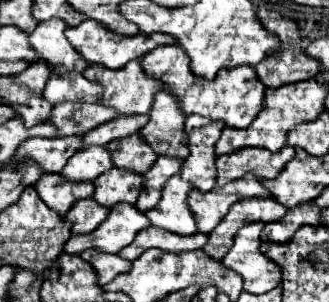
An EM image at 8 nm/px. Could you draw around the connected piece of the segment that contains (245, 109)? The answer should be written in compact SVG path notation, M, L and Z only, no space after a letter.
M178 45L158 47L156 51L150 51L140 59L144 73L166 85L166 89L180 103L184 115L202 115L212 121L222 121L226 127L234 129L244 129L254 121L254 117L262 109L266 87L260 83L260 79L256 79L256 71L252 67L242 65L236 69L224 69L216 75L214 81L208 81L192 75L188 63L188 55L180 51Z

